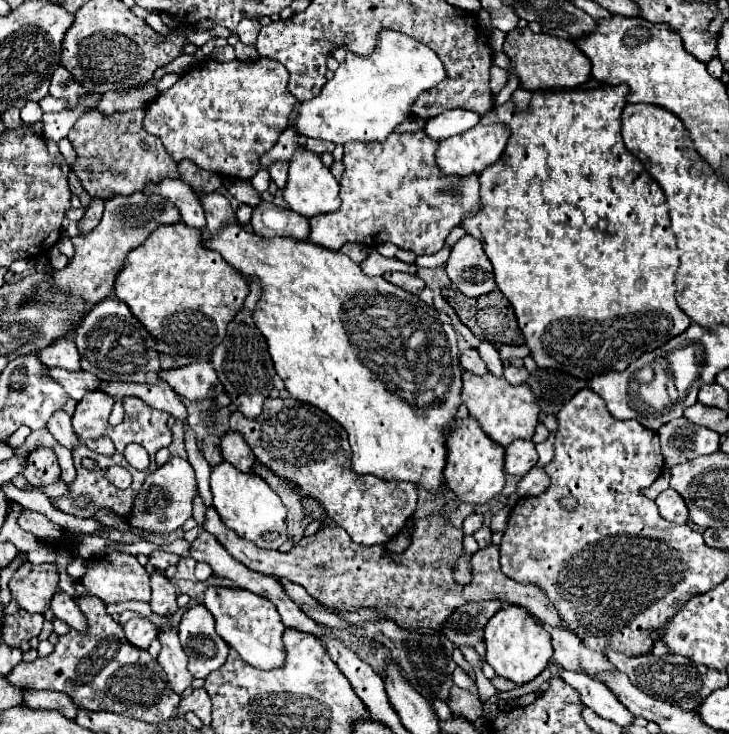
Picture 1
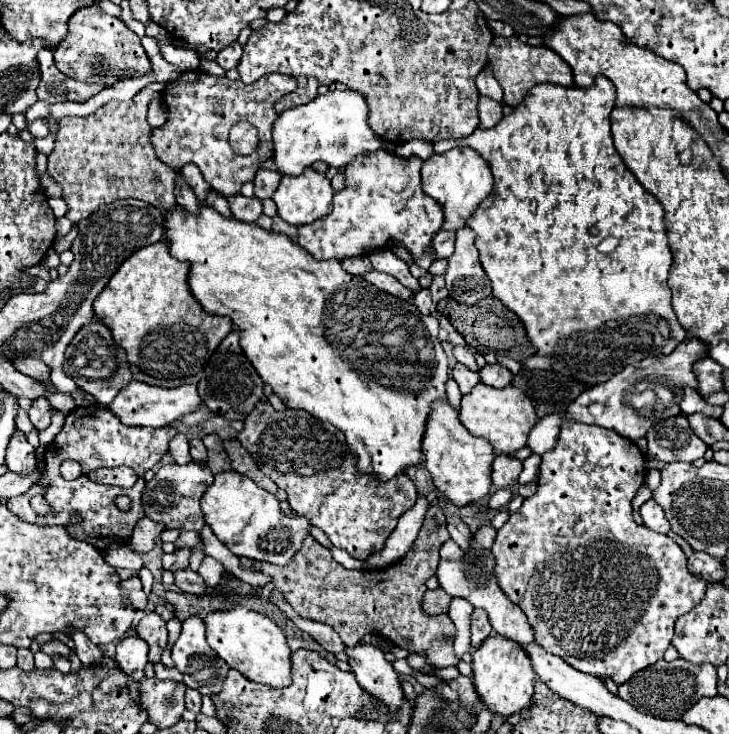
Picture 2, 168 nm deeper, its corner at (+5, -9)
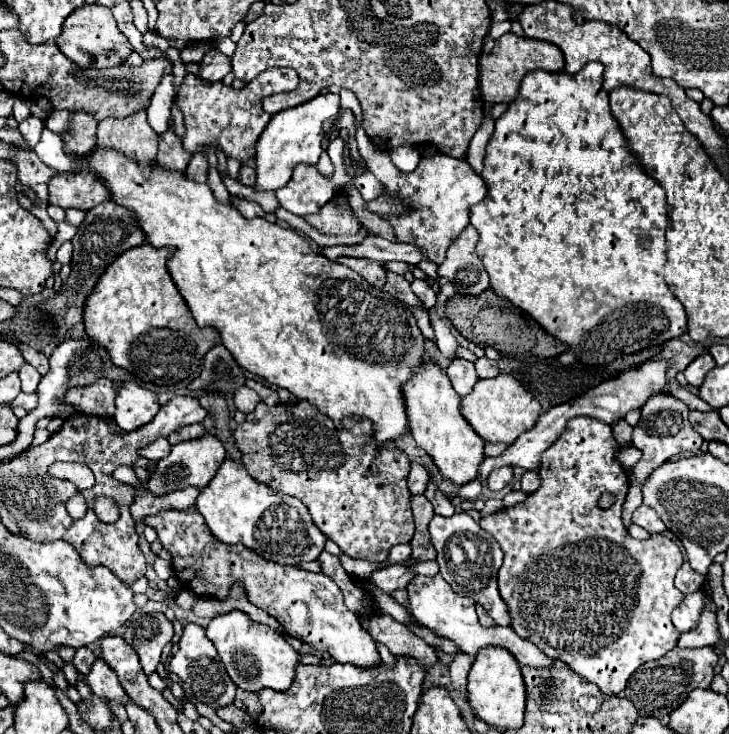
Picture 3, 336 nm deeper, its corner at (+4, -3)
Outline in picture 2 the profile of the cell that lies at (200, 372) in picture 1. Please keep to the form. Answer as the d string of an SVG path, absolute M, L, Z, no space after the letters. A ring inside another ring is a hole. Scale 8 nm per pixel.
M133 380L129 386L125 386L125 390L121 390L121 394L117 394L117 398L109 404L109 410L115 412L121 418L121 422L127 426L159 428L159 426L171 424L179 416L195 412L201 406L201 402L203 400L197 394L195 384L185 384L179 388L161 388L161 386L151 386L151 384Z

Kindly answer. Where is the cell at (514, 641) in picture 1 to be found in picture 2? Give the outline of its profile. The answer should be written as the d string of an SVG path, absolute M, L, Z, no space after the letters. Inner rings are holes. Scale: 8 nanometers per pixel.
M501 634L485 638L485 642L475 650L473 654L473 682L481 696L481 700L487 704L489 710L501 716L511 716L519 712L521 708L531 704L531 696L535 692L535 670L531 664L531 658L521 646Z

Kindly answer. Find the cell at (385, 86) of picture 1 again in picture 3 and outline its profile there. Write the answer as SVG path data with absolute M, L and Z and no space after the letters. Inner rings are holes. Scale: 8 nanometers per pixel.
M320 94L306 104L274 114L256 142L256 190L278 190L288 184L296 164L316 164L322 154L324 122L340 110L338 94Z

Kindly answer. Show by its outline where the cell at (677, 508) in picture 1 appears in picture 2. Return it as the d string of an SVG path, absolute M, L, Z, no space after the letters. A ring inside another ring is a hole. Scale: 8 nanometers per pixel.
M649 498L643 506L641 506L641 516L643 516L643 524L653 530L653 532L661 532L661 534L667 534L671 530L671 524L665 516L665 510L653 500Z

